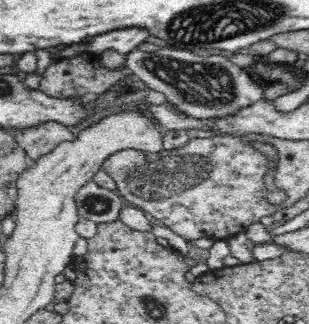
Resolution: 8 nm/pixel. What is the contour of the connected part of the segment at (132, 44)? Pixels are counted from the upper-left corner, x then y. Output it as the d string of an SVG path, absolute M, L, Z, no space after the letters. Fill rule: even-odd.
M144 28L112 30L112 32L106 32L102 36L96 36L90 44L72 44L72 46L66 46L66 48L54 52L52 59L53 61L58 61L60 59L80 57L84 54L88 55L89 53L100 57L108 50L128 55L138 48L138 44L146 42L146 38L148 38L148 32Z

